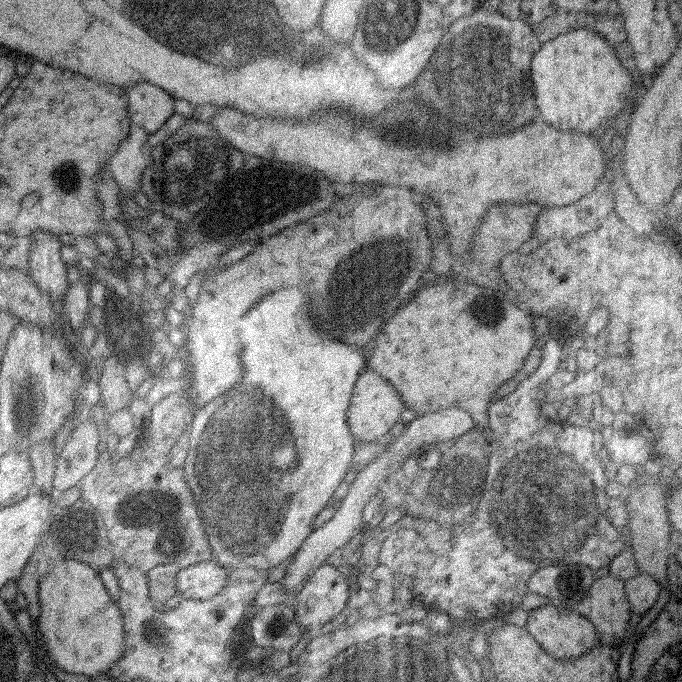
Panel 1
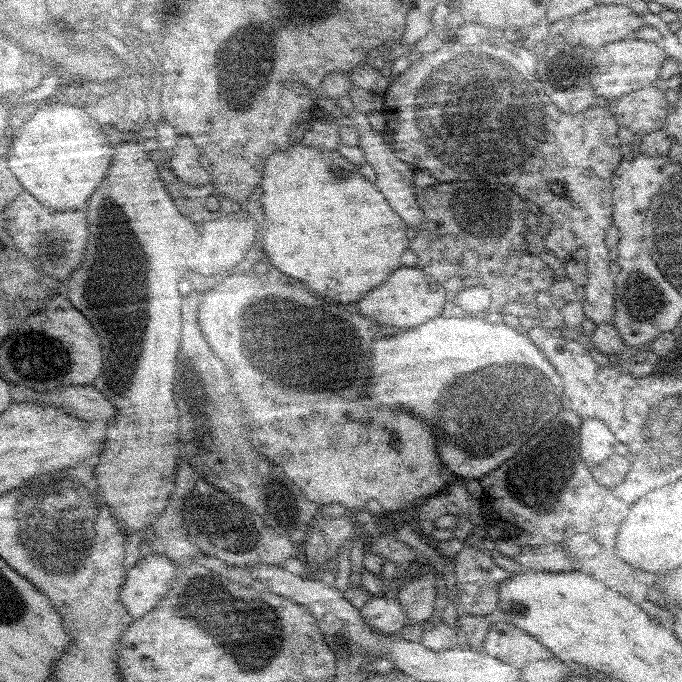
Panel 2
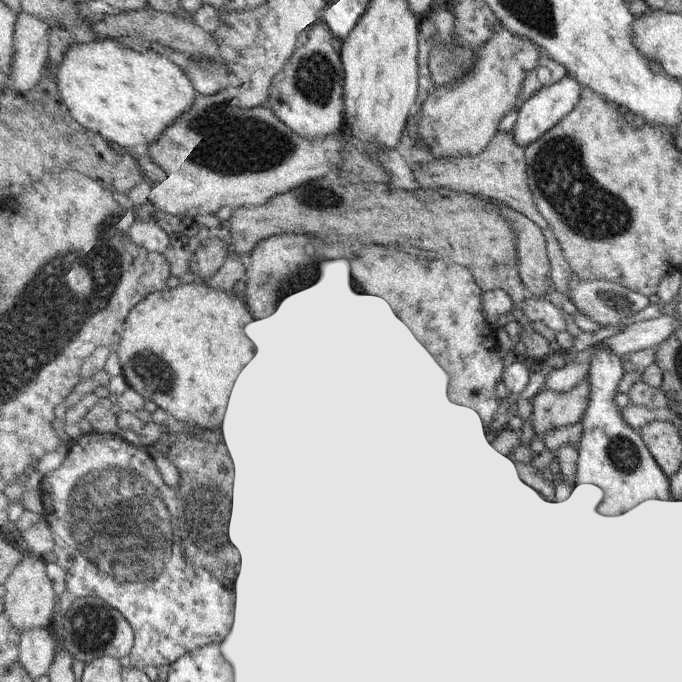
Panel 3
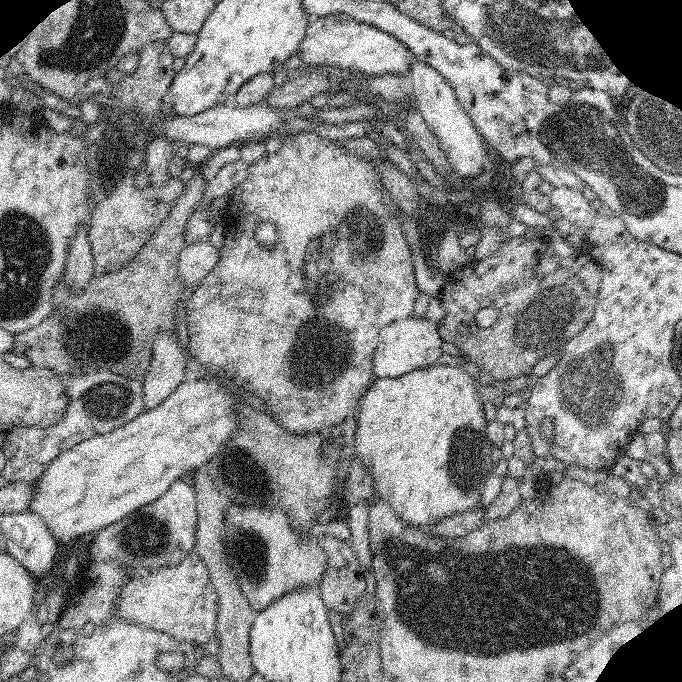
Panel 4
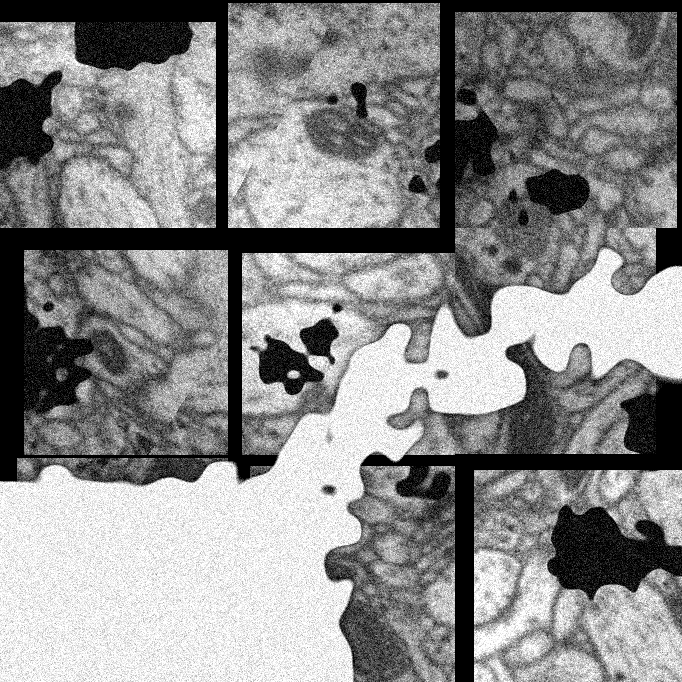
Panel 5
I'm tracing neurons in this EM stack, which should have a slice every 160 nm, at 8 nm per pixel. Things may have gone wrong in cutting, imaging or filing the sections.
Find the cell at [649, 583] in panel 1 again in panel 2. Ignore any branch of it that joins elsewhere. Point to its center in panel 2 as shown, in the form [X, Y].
[565, 1]

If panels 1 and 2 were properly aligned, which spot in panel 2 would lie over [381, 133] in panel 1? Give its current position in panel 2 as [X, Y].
[134, 341]

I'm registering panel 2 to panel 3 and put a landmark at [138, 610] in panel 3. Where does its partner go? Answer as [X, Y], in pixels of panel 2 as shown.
[561, 115]

